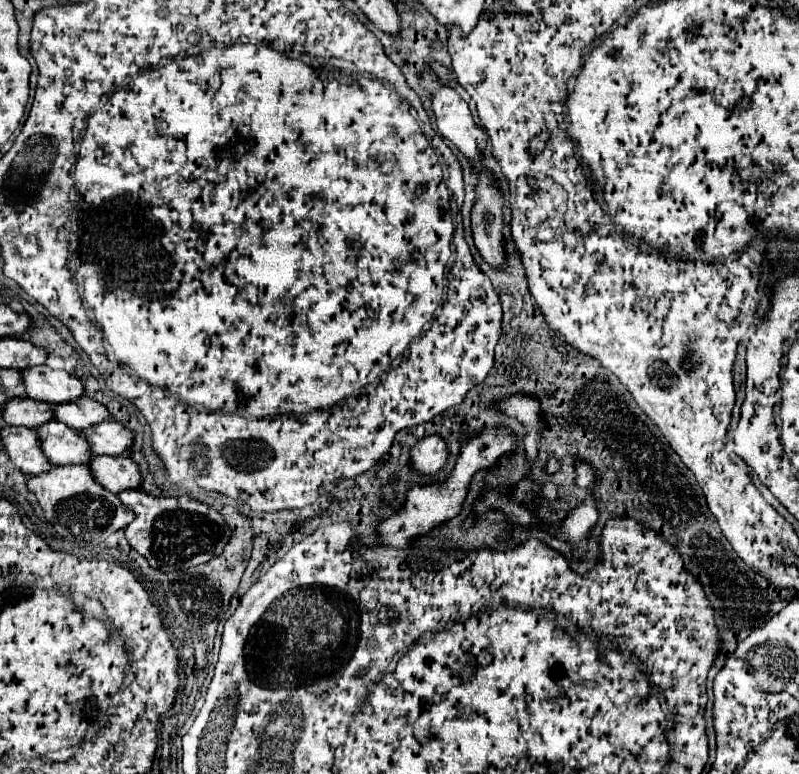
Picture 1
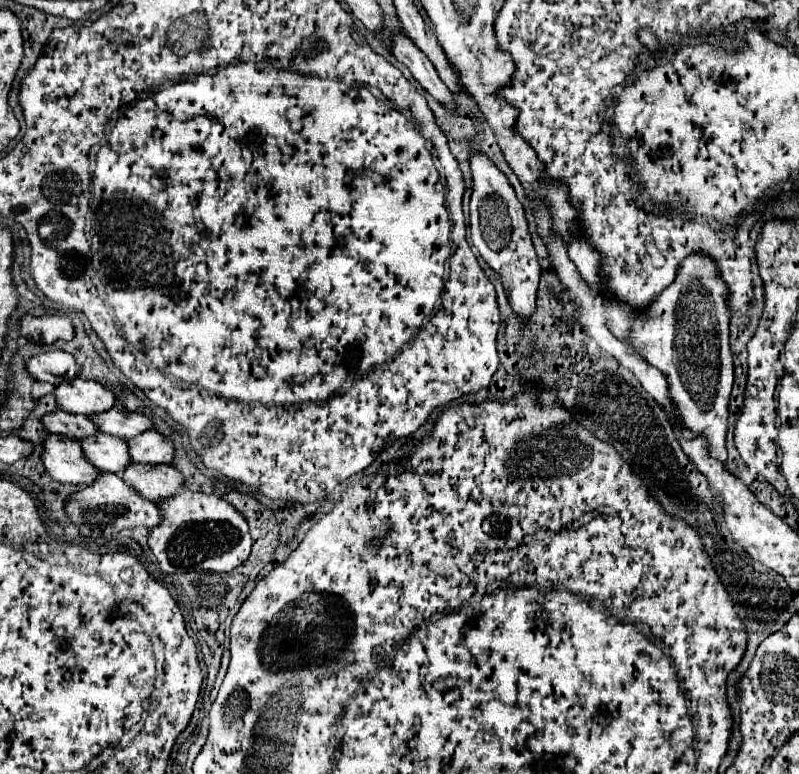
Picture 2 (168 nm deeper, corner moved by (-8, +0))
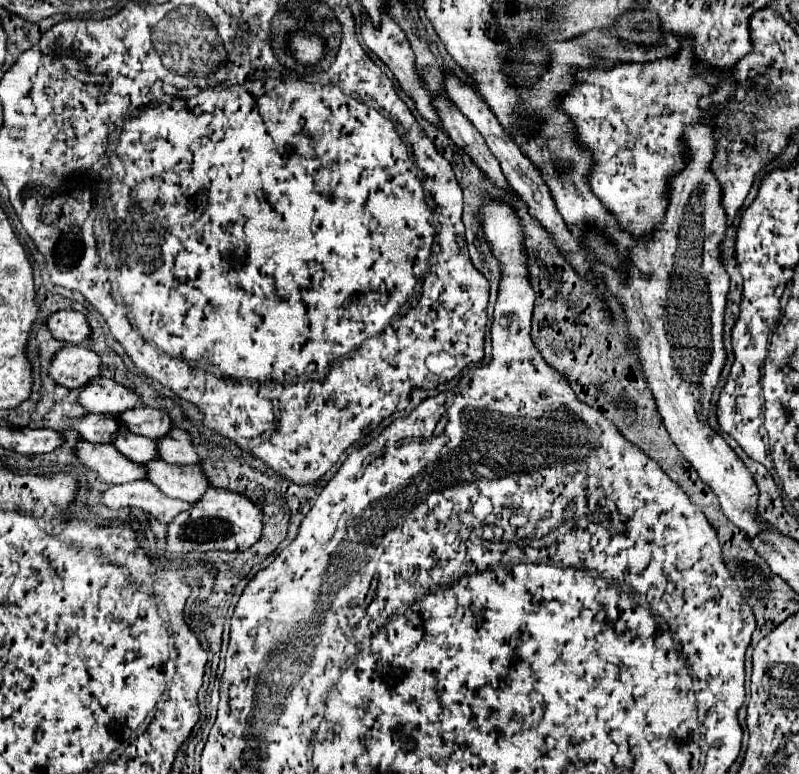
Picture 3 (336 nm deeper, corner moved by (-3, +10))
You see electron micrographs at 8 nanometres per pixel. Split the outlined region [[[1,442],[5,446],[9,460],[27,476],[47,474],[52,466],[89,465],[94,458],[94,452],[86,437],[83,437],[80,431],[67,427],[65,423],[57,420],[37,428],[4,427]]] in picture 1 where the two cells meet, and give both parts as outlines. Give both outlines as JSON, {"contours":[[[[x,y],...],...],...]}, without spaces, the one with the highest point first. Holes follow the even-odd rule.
{"contours":[[[[53,420],[46,426],[37,427],[42,451],[52,466],[89,465],[94,458],[90,443],[80,431]]],[[[4,427],[1,442],[9,460],[27,476],[47,474],[51,470],[52,463],[42,451],[41,438],[36,428]]]]}

